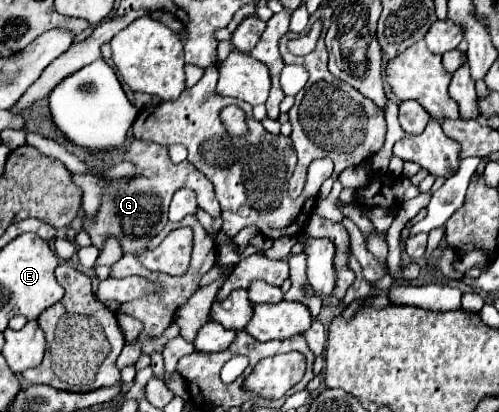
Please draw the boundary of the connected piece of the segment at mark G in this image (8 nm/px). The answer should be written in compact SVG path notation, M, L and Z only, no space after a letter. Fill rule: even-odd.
M132 140L132 144L126 150L126 160L136 164L136 174L128 182L118 182L112 188L108 188L108 192L102 198L102 206L100 206L100 212L98 212L94 224L84 220L84 228L88 230L92 244L98 250L104 250L104 244L108 238L116 238L120 242L124 254L134 252L138 256L138 260L142 262L148 252L148 248L146 248L148 240L152 236L156 236L168 222L166 214L168 214L170 200L172 200L174 192L180 188L190 188L196 192L200 208L206 212L212 212L214 218L220 214L220 206L214 196L212 182L188 162L174 164L170 160L168 148L154 144L154 142L146 142L146 140L144 142Z

